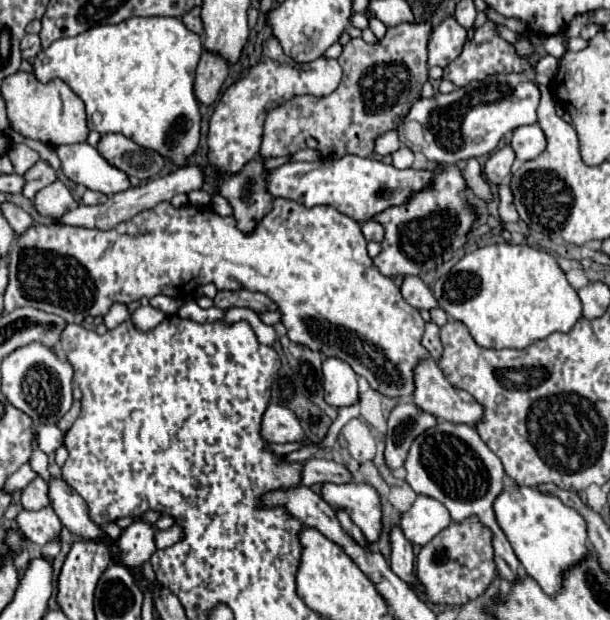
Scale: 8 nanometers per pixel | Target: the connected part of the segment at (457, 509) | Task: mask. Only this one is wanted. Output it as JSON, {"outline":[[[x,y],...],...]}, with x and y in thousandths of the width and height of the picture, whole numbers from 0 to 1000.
{"outline":[[[720,677],[716,687],[703,690],[697,700],[684,703],[670,735],[664,742],[667,771],[664,777],[693,800],[720,806],[739,829],[743,842],[756,842],[769,832],[785,832],[795,848],[808,855],[808,884],[811,884],[811,906],[818,929],[834,942],[848,939],[861,919],[844,897],[834,871],[828,868],[825,855],[815,845],[808,810],[825,794],[825,748],[821,742],[795,719],[785,706],[782,694],[766,684],[739,684],[733,677]]]}

